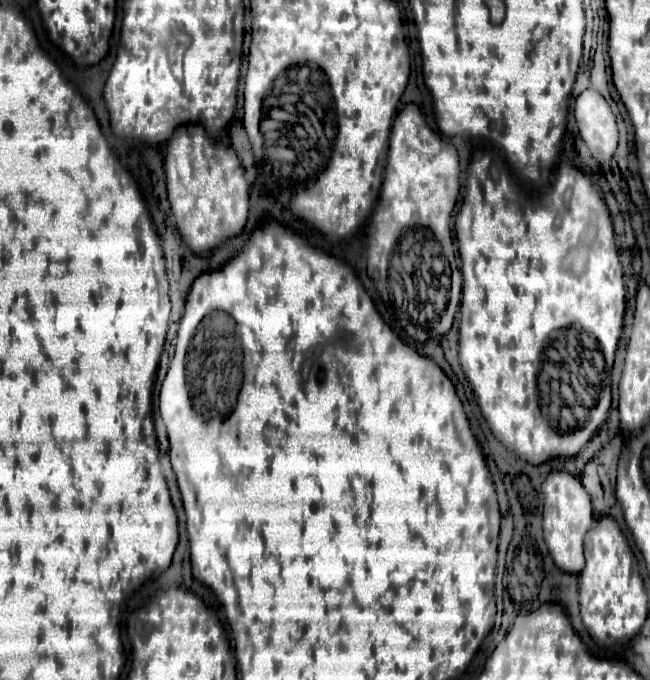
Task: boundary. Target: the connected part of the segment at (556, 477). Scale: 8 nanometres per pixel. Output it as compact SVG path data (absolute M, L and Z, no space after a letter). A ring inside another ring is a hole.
M552 469L542 483L544 493L544 539L548 545L548 551L554 559L554 563L562 571L580 573L580 567L584 567L584 535L594 523L594 511L590 503L590 493L582 485L580 477Z

